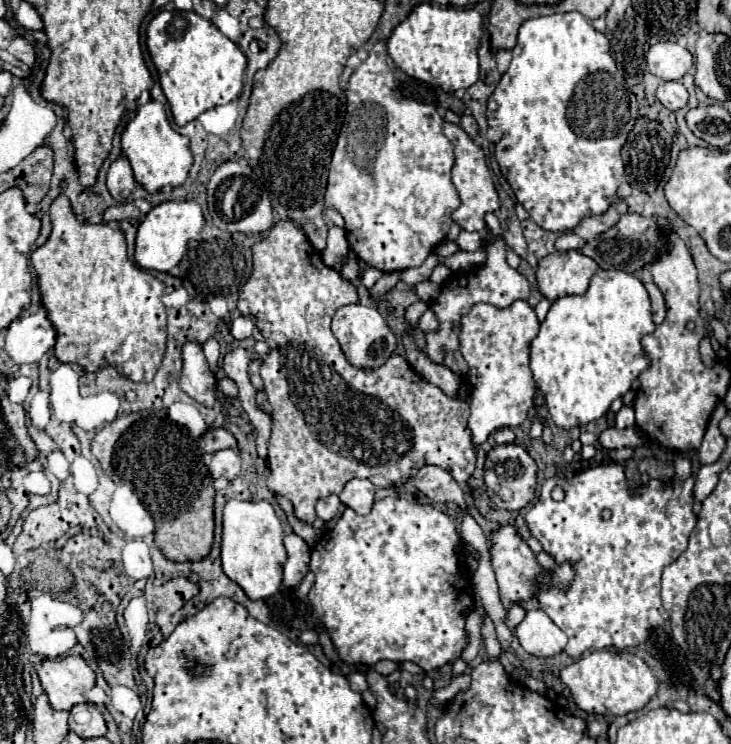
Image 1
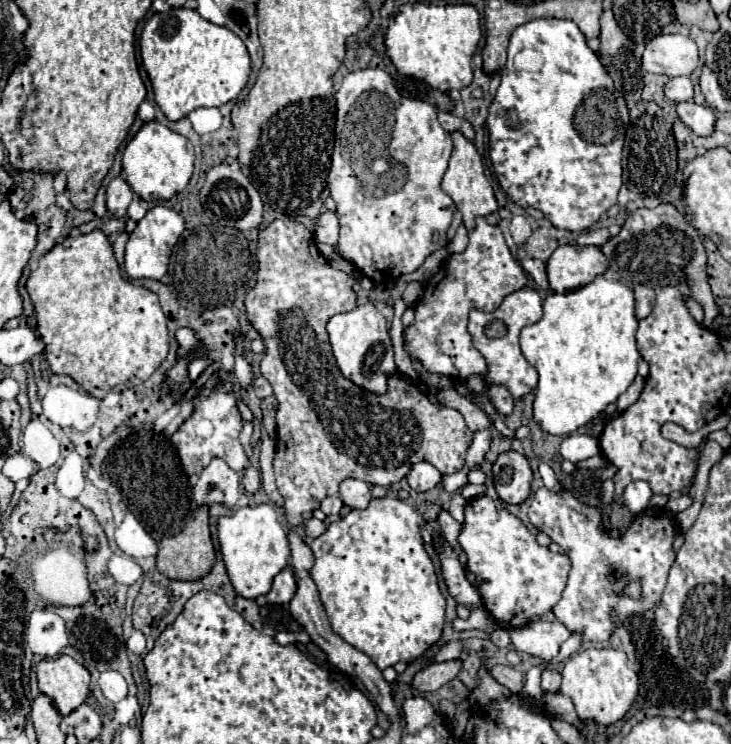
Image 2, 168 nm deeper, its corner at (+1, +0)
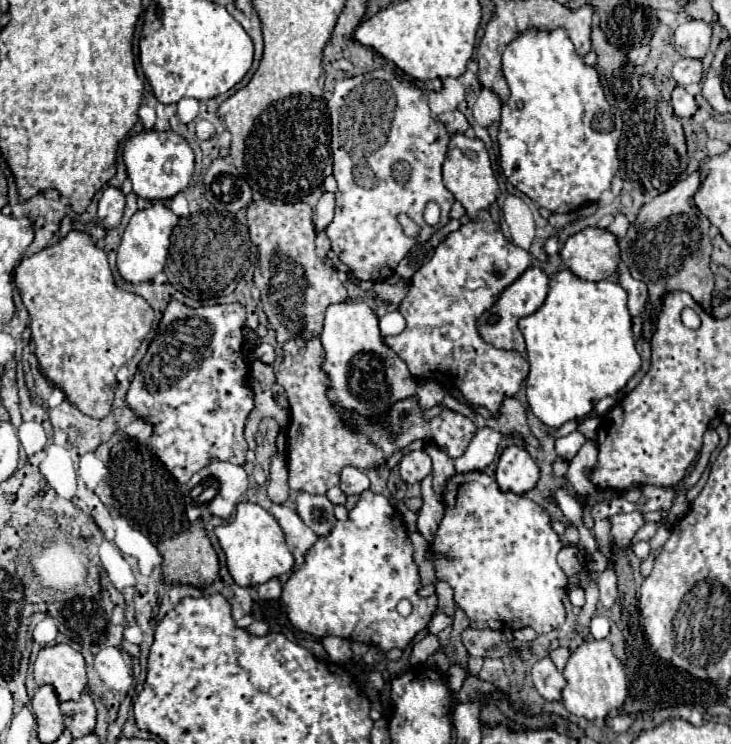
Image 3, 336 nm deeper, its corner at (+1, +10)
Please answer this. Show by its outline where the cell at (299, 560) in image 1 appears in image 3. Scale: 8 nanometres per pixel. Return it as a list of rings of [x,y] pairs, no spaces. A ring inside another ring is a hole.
[[[271,578],[265,584],[257,586],[257,594],[261,600],[277,600],[281,598],[281,592],[283,592],[283,582],[279,578]]]

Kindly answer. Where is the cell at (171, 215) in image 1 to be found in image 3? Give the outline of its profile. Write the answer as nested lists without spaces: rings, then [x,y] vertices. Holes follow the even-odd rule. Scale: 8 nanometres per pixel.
[[[153,202],[153,206],[145,210],[137,210],[133,214],[133,218],[125,228],[125,234],[121,238],[121,246],[117,252],[117,268],[127,282],[133,282],[133,284],[147,282],[147,280],[153,280],[163,270],[167,252],[169,252],[169,236],[177,222],[179,222],[179,216],[173,214],[163,202]]]

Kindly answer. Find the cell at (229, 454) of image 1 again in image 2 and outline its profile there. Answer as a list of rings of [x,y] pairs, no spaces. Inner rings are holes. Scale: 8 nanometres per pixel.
[[[213,458],[193,486],[193,500],[197,508],[211,504],[233,508],[239,500],[239,474],[223,460]]]

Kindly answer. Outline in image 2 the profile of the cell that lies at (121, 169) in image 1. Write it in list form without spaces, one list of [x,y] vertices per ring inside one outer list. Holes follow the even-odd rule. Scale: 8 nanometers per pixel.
[[[117,176],[109,182],[109,186],[107,186],[107,210],[111,216],[123,218],[131,198],[133,198],[133,190],[129,188],[129,184],[121,176]]]

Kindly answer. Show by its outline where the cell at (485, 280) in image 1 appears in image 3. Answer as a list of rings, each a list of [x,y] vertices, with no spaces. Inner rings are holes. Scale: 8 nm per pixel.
[[[481,210],[477,214],[477,220],[471,220],[463,224],[457,232],[449,234],[447,240],[443,240],[435,248],[433,258],[413,274],[409,294],[403,298],[399,306],[399,312],[407,320],[407,326],[401,334],[387,336],[385,344],[395,354],[399,354],[399,358],[407,364],[409,372],[415,378],[435,380],[441,384],[445,384],[445,380],[451,378],[451,382],[461,390],[461,394],[467,398],[471,406],[485,406],[493,416],[497,416],[501,402],[517,394],[521,382],[529,372],[529,364],[517,352],[497,350],[491,344],[483,342],[483,338],[477,332],[477,318],[495,304],[499,294],[511,282],[515,282],[531,266],[531,262],[533,256],[527,250],[505,240],[499,224],[493,222],[487,210]]]

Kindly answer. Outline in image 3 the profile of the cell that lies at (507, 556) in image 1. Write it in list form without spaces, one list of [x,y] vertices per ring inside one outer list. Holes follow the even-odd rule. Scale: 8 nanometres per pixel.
[[[467,472],[467,474],[455,474],[447,488],[445,488],[445,516],[437,528],[437,538],[435,544],[431,546],[431,560],[435,562],[437,568],[437,576],[443,578],[445,582],[449,582],[449,586],[455,590],[455,604],[467,614],[467,618],[471,620],[471,628],[489,628],[489,630],[519,630],[519,628],[533,628],[537,634],[547,634],[551,630],[555,630],[557,626],[561,626],[565,622],[565,606],[563,606],[563,598],[567,594],[567,576],[563,572],[563,568],[557,564],[557,554],[561,550],[561,542],[559,536],[551,530],[551,518],[549,514],[537,506],[535,502],[527,500],[525,496],[517,496],[511,492],[501,492],[497,482],[493,478],[489,478],[485,472]],[[443,554],[449,554],[451,558],[443,558]]]

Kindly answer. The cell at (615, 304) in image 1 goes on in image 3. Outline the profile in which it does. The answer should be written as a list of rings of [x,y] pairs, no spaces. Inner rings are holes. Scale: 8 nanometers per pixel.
[[[561,270],[549,278],[549,294],[545,304],[535,314],[521,318],[519,330],[527,342],[527,360],[531,360],[531,372],[527,376],[527,402],[531,412],[551,428],[559,428],[567,420],[579,420],[587,416],[597,400],[615,396],[641,366],[641,358],[631,334],[627,292],[621,284],[611,280],[593,284],[579,280],[569,270]]]

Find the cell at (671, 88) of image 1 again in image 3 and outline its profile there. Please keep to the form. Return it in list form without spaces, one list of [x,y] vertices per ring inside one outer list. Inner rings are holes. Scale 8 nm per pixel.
[[[683,58],[683,60],[679,60],[673,66],[671,76],[675,78],[675,82],[679,86],[687,86],[687,84],[693,84],[693,82],[701,82],[701,78],[703,78],[701,62],[699,60],[693,60],[693,58]]]

